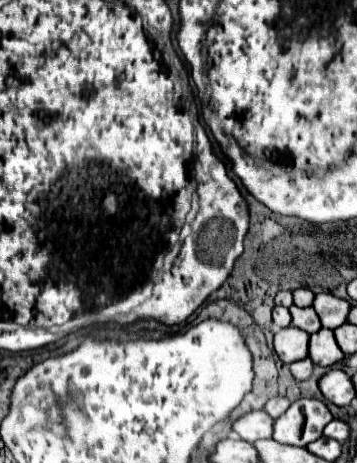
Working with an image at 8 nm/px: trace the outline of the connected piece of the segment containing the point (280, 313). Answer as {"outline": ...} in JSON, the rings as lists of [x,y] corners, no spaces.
{"outline":[[[274,306],[274,310],[272,310],[272,322],[274,322],[278,328],[290,326],[290,312],[288,312],[288,308],[284,308],[284,306]]]}

